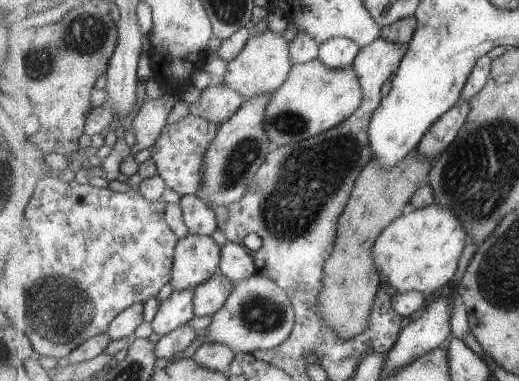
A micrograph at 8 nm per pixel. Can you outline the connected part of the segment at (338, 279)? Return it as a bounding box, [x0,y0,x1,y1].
[319,150,434,341]

